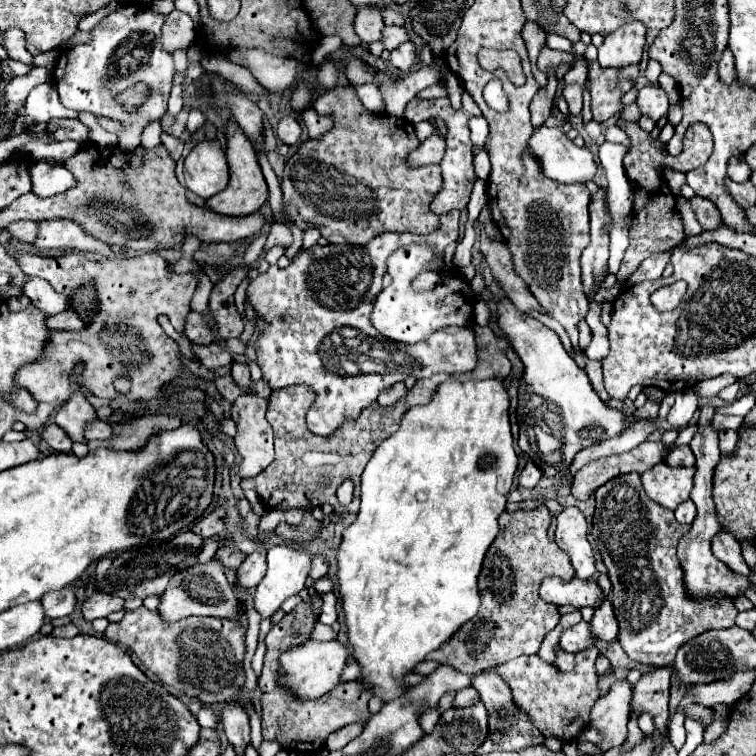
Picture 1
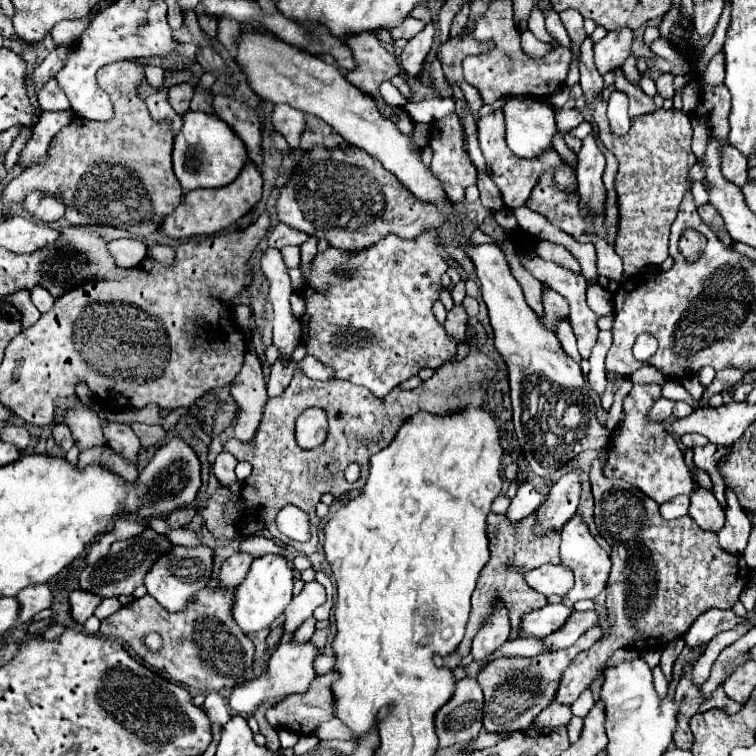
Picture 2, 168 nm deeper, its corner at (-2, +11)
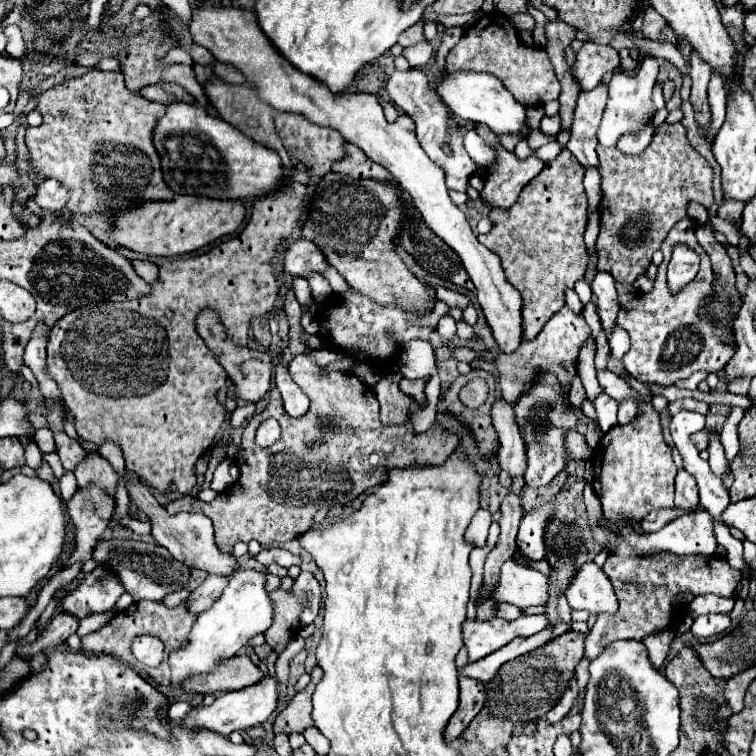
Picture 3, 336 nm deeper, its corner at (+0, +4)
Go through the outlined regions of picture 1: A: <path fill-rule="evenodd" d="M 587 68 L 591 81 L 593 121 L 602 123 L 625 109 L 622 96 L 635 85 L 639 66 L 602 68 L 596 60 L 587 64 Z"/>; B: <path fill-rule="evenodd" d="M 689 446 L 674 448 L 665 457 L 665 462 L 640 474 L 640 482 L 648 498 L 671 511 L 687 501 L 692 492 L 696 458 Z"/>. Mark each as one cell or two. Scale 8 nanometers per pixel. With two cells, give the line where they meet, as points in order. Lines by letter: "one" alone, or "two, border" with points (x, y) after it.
A: one
B: two, border (664, 462), (672, 466), (694, 466)

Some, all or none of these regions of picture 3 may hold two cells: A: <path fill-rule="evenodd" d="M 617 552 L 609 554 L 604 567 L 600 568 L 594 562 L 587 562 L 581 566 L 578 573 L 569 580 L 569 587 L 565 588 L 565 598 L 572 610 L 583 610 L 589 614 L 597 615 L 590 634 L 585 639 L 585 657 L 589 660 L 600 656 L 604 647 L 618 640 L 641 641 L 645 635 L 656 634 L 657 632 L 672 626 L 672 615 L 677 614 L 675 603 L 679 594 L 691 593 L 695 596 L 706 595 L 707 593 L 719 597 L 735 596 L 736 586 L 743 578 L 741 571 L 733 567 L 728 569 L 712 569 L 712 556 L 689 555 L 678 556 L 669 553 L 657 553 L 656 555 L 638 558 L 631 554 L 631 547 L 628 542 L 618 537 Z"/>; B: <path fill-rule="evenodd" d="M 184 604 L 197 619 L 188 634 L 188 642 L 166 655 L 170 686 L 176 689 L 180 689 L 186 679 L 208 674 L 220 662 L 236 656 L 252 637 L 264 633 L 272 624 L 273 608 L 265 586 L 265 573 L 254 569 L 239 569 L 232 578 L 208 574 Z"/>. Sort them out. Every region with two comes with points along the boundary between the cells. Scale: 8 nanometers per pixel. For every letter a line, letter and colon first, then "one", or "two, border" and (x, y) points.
A: two, border (601, 568), (611, 582), (618, 602), (618, 608), (613, 613), (597, 615)
B: two, border (229, 578), (215, 601), (206, 610), (197, 615)

